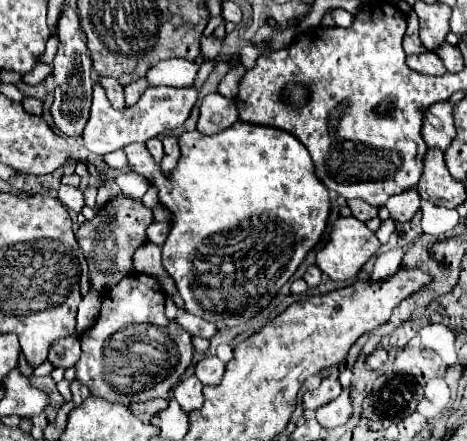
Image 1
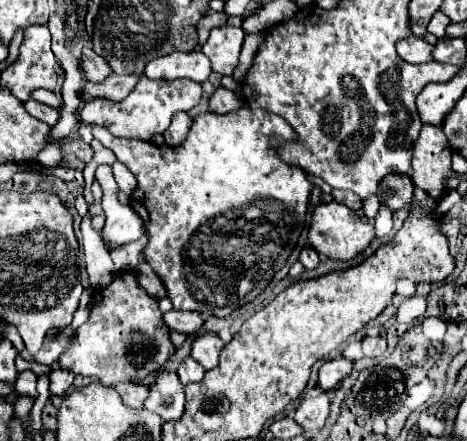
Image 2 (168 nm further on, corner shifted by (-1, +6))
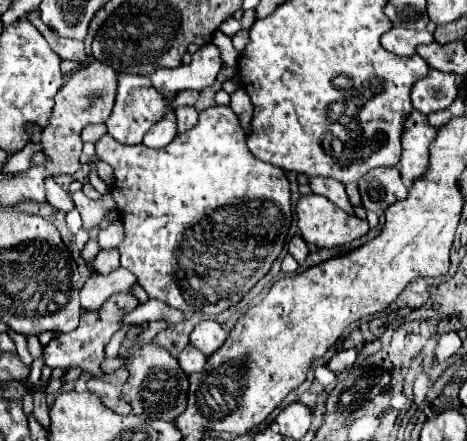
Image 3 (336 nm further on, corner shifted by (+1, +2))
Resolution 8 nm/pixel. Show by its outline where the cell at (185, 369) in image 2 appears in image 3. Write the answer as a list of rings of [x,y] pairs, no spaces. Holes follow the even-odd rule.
[[[188,343],[186,349],[178,355],[178,361],[180,361],[180,367],[182,367],[188,375],[198,373],[198,371],[204,369],[204,365],[206,365],[206,357],[204,357],[192,343]]]

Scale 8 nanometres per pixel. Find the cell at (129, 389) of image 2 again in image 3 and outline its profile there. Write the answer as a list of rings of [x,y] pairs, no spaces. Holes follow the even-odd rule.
[[[90,379],[88,381],[88,391],[98,395],[102,399],[102,403],[112,409],[114,413],[122,413],[122,415],[128,415],[132,411],[130,403],[126,403],[124,399],[120,399],[120,389],[114,387],[114,385],[108,385],[108,383],[102,383],[102,379]]]

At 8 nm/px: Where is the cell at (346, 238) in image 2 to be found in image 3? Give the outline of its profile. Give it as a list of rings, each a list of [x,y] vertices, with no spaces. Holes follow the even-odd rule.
[[[316,193],[300,197],[300,201],[296,203],[296,219],[298,219],[298,229],[300,229],[300,235],[304,237],[304,241],[312,243],[316,247],[340,247],[344,243],[354,241],[356,237],[366,235],[370,229],[366,219],[360,219],[352,213],[344,213],[342,209],[336,209],[336,205],[332,205],[332,201],[328,201],[326,197],[320,197]]]

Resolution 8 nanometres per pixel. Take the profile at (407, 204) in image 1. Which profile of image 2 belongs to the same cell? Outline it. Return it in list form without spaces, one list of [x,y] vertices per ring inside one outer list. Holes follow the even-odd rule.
[[[388,175],[378,189],[378,199],[382,205],[390,207],[392,211],[408,207],[414,199],[412,179],[406,175]]]

